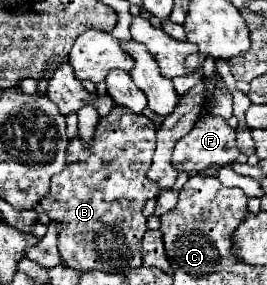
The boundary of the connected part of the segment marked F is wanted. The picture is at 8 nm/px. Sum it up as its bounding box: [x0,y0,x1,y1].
[172,114,240,174]

